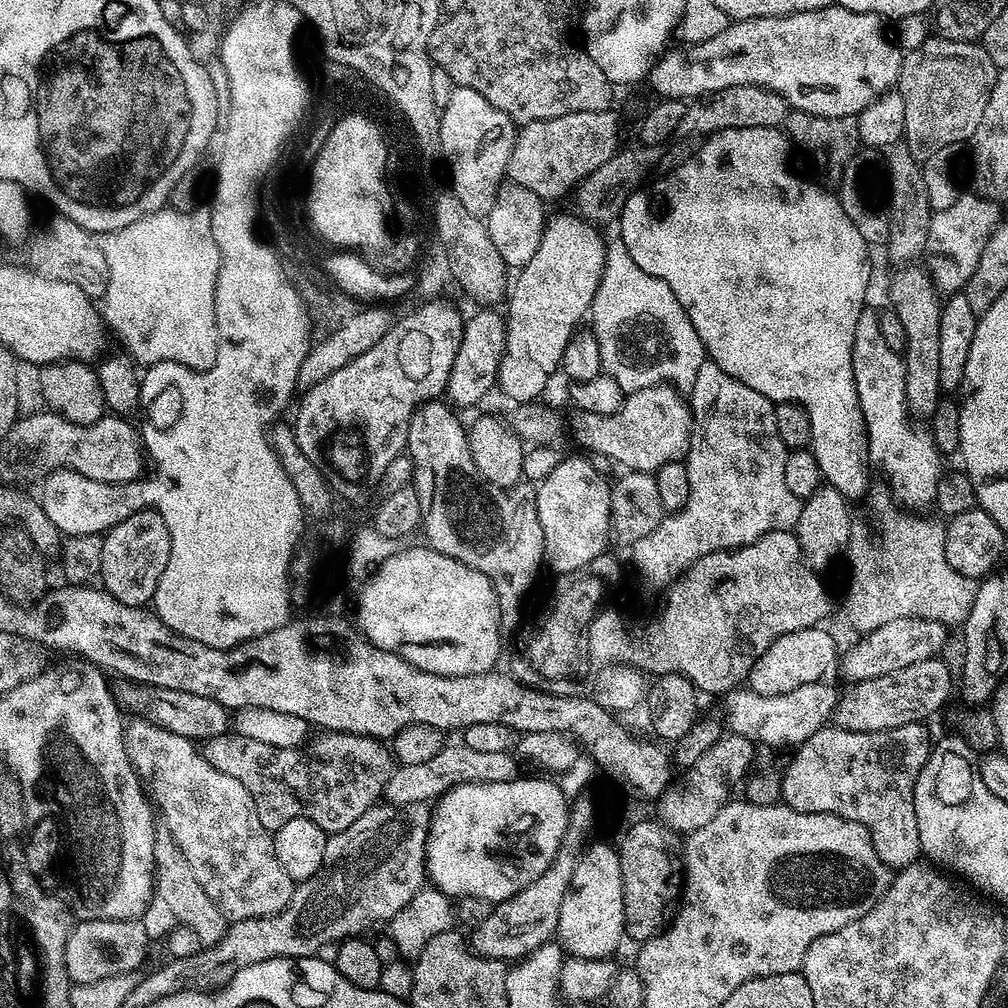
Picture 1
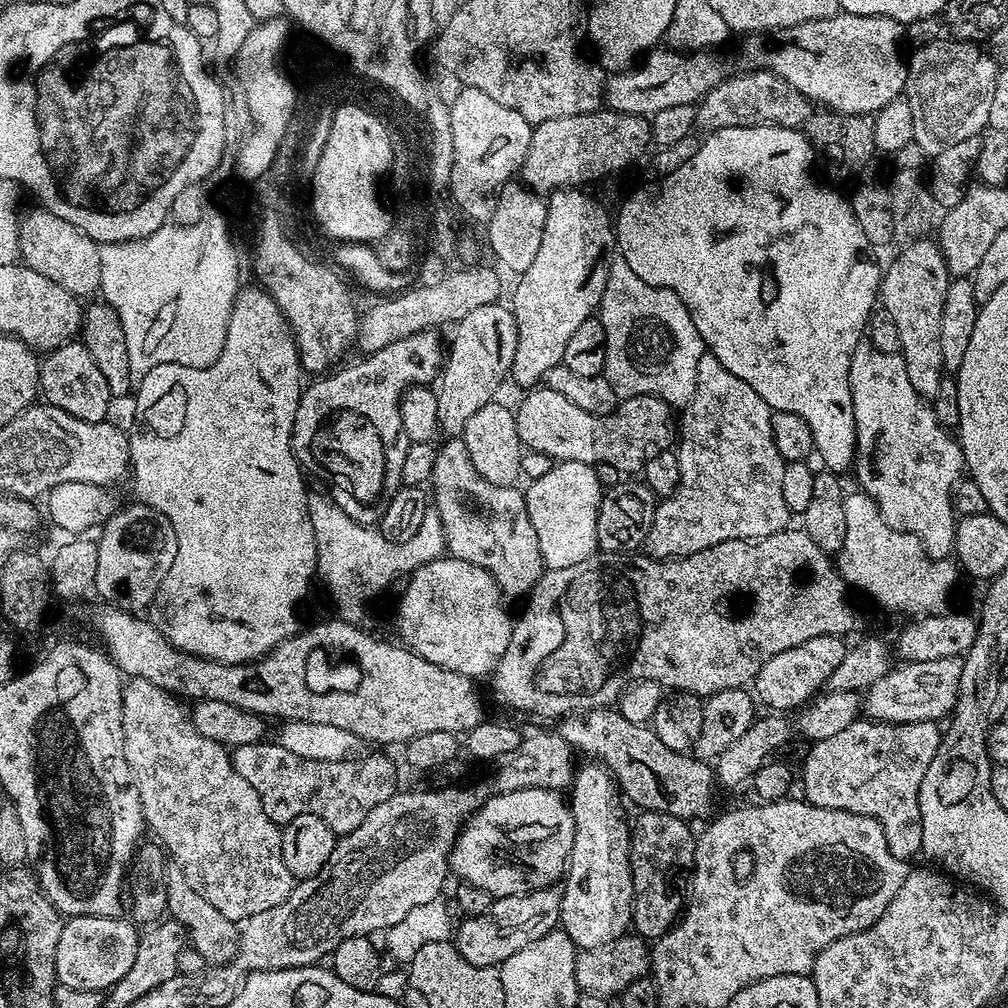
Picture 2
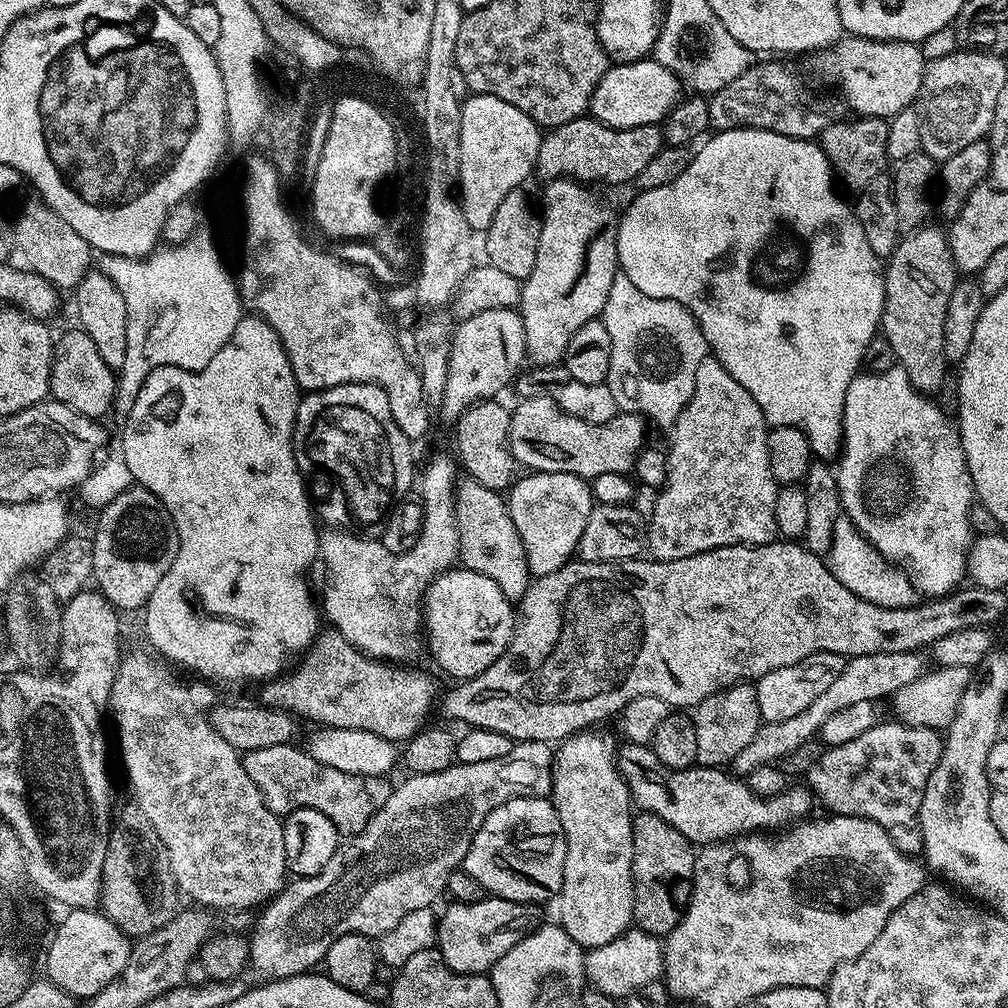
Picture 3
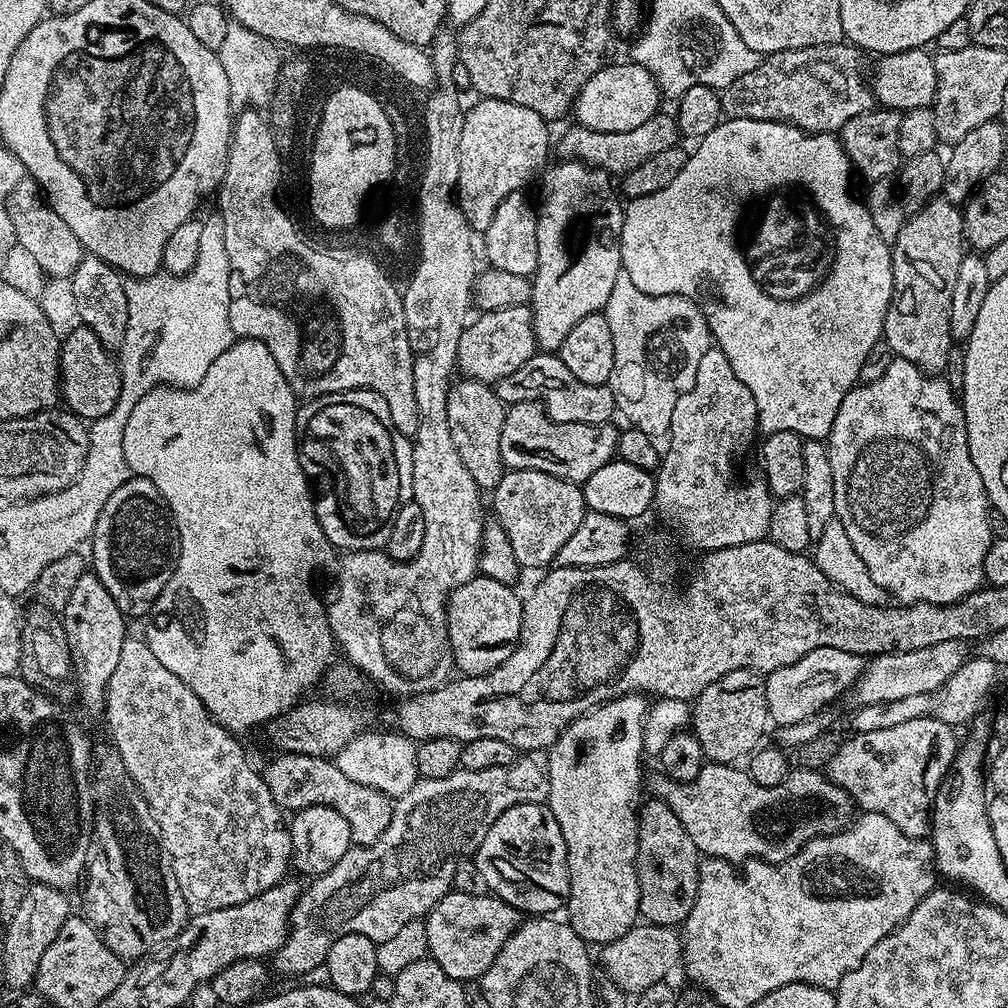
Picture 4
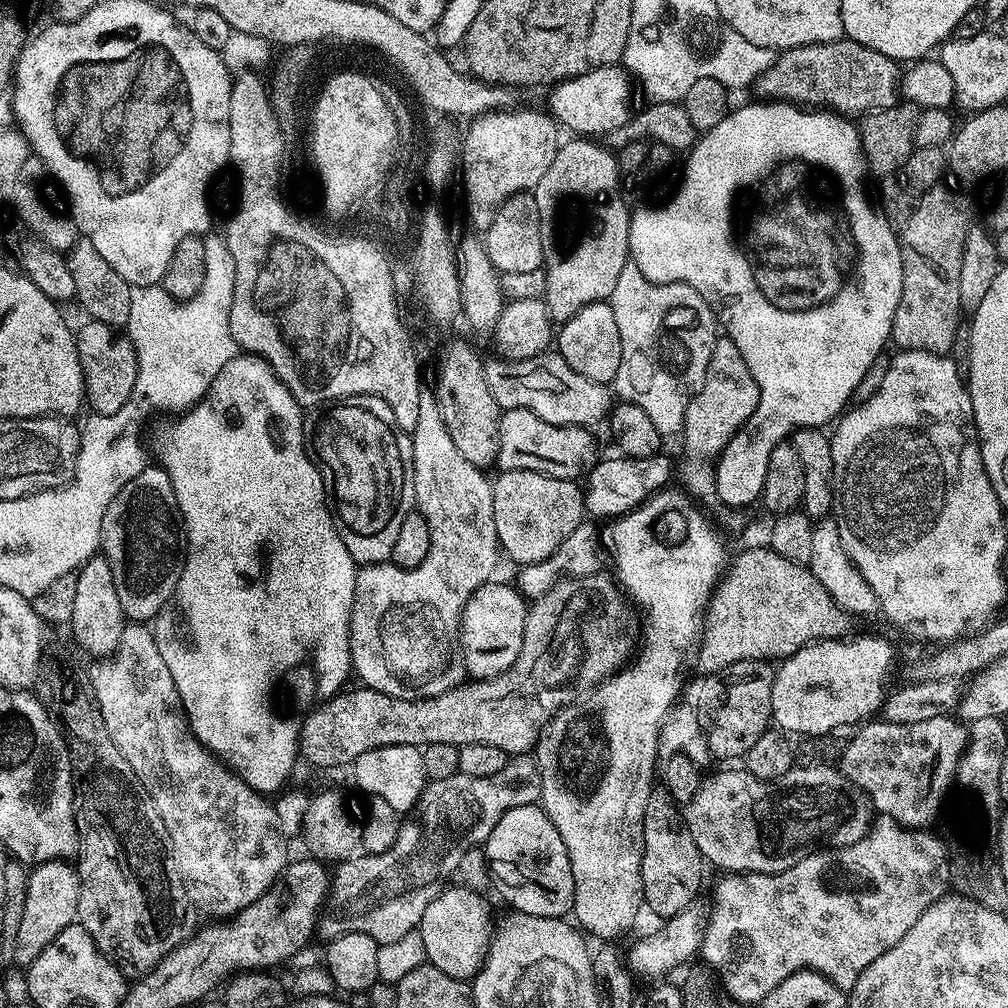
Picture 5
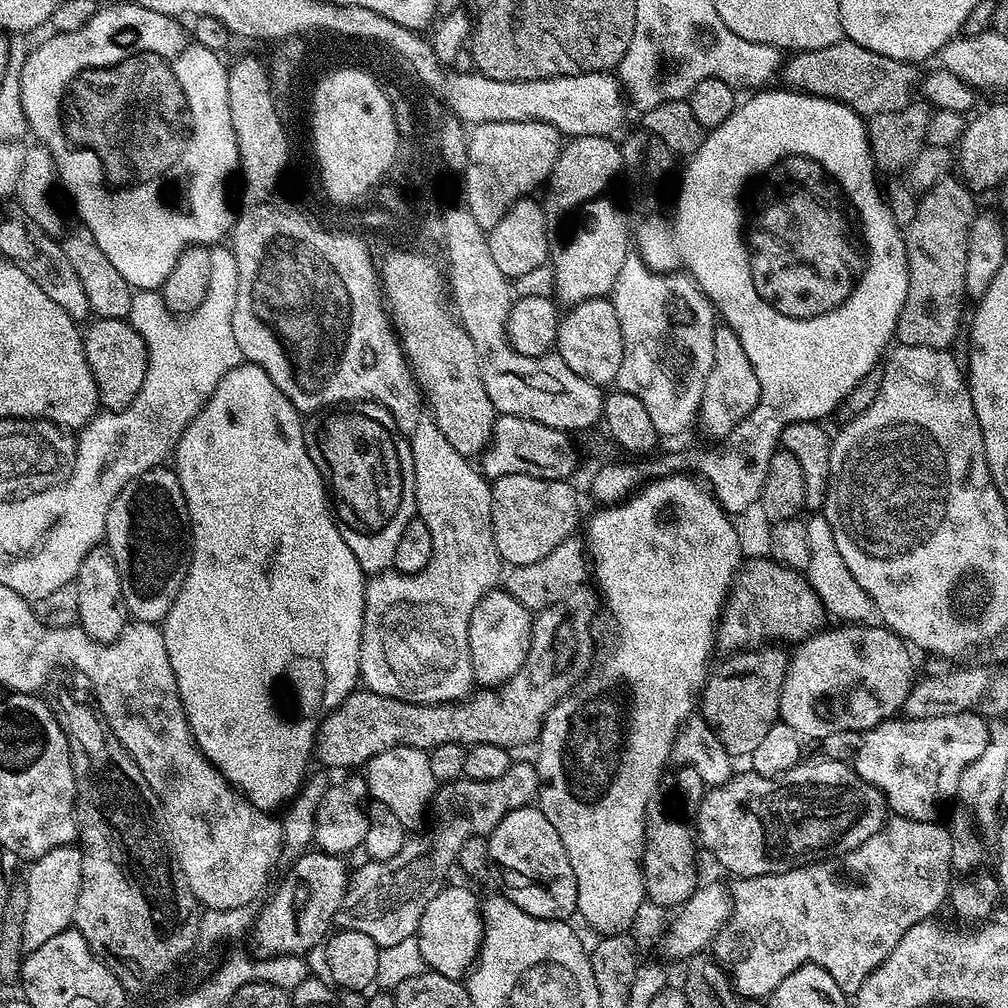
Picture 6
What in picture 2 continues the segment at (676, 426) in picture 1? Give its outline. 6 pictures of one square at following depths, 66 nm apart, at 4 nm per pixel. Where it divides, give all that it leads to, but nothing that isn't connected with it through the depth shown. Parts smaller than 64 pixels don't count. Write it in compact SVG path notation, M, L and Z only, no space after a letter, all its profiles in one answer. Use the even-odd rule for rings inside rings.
M536 386L520 405L515 405L516 430L521 445L549 456L552 462L609 464L620 472L639 473L644 463L674 444L673 409L658 396L631 396L605 416L594 416L574 406L552 386ZM624 404L624 405L623 405Z

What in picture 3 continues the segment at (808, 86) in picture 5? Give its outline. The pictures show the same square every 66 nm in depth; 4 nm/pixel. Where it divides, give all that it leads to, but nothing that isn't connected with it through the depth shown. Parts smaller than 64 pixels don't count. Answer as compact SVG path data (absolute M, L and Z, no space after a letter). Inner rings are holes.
M753 63L734 82L711 93L708 100L708 122L713 129L725 132L731 128L761 128L790 138L815 141L830 123L810 101L804 100L796 76L784 64Z

